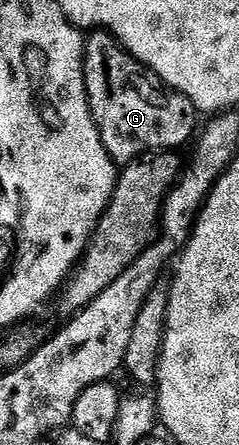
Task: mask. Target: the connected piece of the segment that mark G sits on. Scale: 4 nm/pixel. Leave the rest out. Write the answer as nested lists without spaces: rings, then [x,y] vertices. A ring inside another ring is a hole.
[[[94,31],[85,38],[82,70],[92,119],[100,131],[100,139],[104,143],[108,155],[119,166],[127,165],[128,162],[134,161],[145,153],[181,150],[181,145],[186,140],[187,144],[195,136],[200,125],[200,114],[197,107],[182,93],[169,89],[147,65],[140,63],[128,50],[123,49],[110,33]]]

